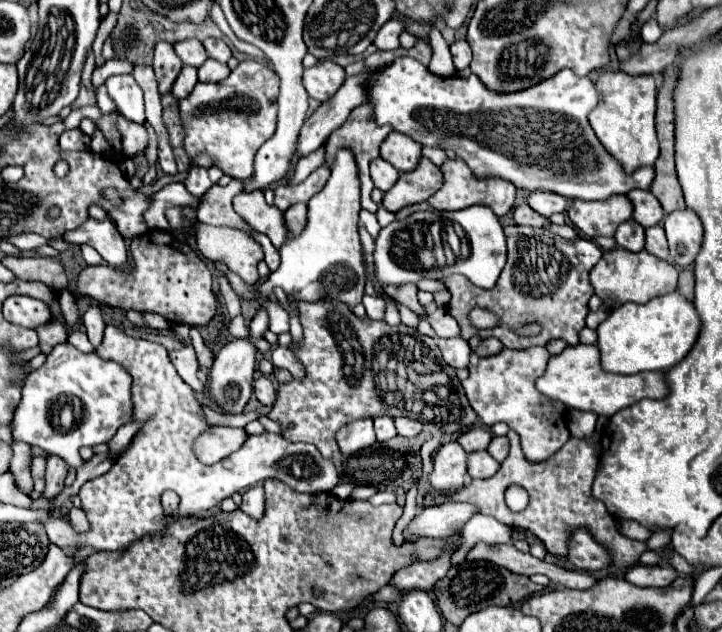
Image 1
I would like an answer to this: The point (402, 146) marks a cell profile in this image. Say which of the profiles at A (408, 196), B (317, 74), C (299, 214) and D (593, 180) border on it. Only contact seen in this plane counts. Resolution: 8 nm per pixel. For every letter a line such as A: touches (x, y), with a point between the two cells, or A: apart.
A: touches (412, 169)
B: apart
C: apart
D: touches (409, 136)

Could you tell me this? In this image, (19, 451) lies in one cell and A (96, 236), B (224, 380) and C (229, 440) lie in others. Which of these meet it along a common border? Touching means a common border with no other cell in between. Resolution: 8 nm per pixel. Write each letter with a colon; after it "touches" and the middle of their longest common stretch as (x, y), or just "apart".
A: apart
B: apart
C: apart

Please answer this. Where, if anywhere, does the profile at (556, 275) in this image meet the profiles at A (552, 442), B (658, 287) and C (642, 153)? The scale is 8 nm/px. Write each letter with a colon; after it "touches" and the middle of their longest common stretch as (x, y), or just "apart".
A: touches (524, 348)
B: touches (590, 272)
C: apart

